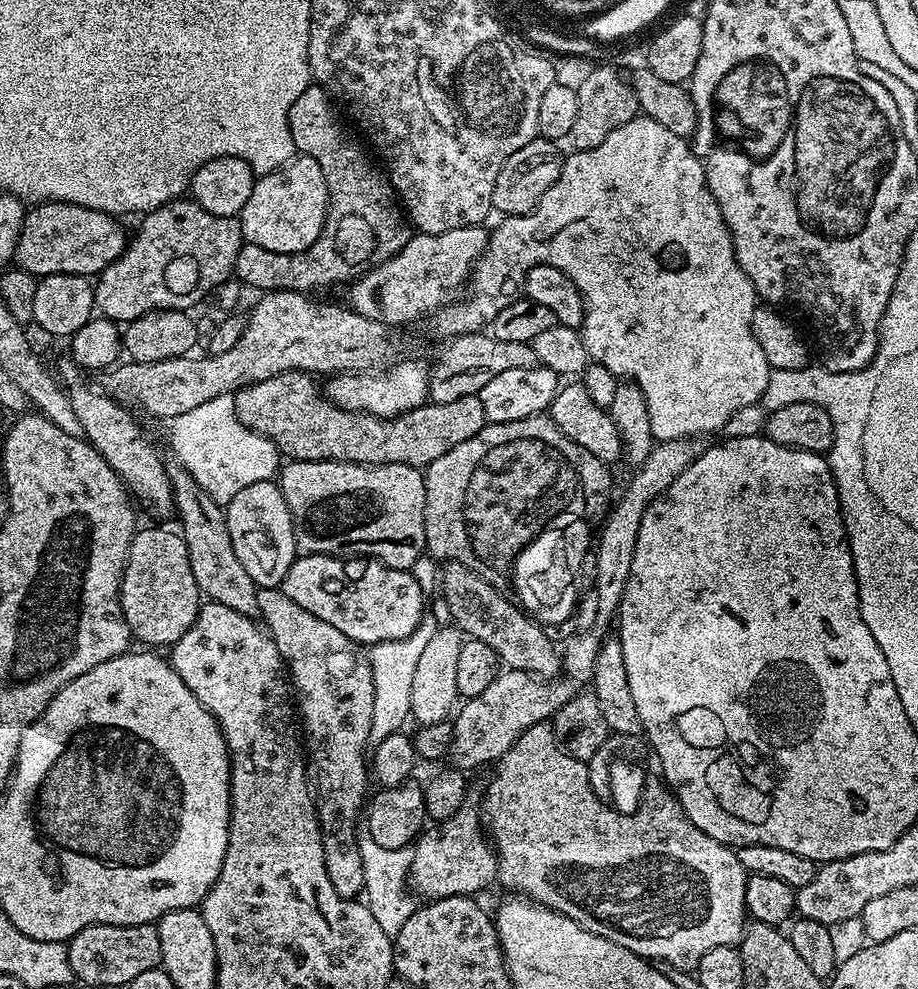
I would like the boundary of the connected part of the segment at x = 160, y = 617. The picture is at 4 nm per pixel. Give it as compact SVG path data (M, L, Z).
M141 527L132 539L128 563L120 579L120 609L133 637L144 646L176 644L194 626L201 603L202 593L198 582L194 582L183 535L168 528Z

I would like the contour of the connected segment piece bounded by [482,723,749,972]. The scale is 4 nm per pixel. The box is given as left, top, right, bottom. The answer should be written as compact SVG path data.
M547 723L530 726L514 742L510 750L506 750L503 757L495 761L496 777L484 796L484 808L482 807L482 820L486 825L487 835L496 853L496 880L504 888L509 888L509 893L519 894L534 904L540 904L555 912L560 912L566 918L578 922L586 930L606 938L610 942L618 942L618 946L626 946L634 954L644 957L649 962L659 962L669 968L681 968L683 972L692 972L698 966L702 954L706 950L714 950L714 946L739 945L744 937L746 927L746 882L749 875L744 871L742 862L738 862L735 851L729 845L710 838L682 810L682 806L676 801L676 797L666 787L659 775L649 775L646 787L643 790L643 799L646 803L632 815L620 813L611 803L605 802L594 794L588 777L588 766L585 761L566 754L566 750L556 740L551 727Z

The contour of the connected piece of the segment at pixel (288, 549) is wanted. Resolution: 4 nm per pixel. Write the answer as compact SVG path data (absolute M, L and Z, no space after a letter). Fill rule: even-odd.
M263 480L254 486L246 486L226 505L230 542L234 542L234 554L246 569L246 574L258 582L282 582L290 566L298 558L292 515L279 483Z

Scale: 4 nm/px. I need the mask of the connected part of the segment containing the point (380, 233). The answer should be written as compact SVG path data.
M312 82L302 94L298 94L298 102L290 106L288 115L297 153L314 158L318 166L322 166L328 187L326 222L322 234L318 234L311 245L315 277L322 278L326 286L333 286L339 280L347 281L356 264L367 265L371 256L395 256L402 246L406 246L410 235L409 221L387 175L375 159L372 161L360 149L359 142L348 133L345 117L340 117L335 107L332 97L319 84Z

